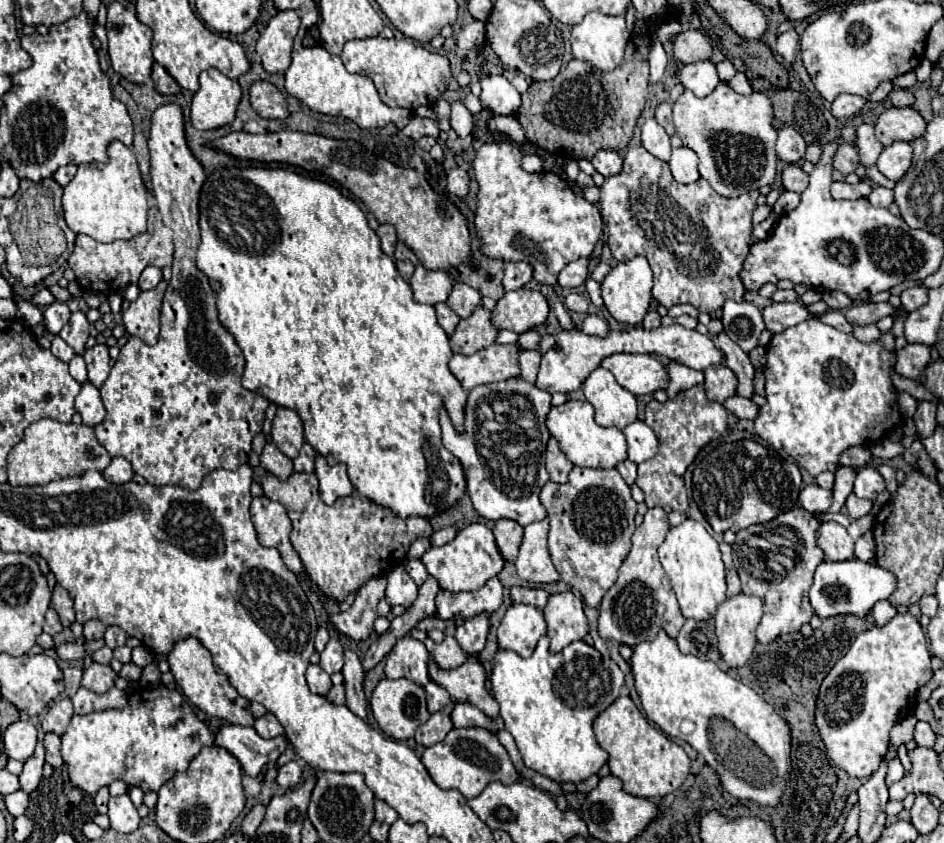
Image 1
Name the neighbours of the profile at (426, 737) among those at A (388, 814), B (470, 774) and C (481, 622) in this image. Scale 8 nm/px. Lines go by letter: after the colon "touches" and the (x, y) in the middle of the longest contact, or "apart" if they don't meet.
A: apart
B: touches (439, 740)
C: apart

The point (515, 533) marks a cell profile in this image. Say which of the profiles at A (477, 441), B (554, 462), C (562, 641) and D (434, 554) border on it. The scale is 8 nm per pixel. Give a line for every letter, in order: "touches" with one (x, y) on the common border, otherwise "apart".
A: touches (512, 520)
B: apart
C: apart
D: touches (498, 546)

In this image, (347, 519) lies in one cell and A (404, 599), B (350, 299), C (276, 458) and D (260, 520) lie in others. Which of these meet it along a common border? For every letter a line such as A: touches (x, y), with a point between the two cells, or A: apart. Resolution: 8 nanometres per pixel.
A: touches (393, 566)
B: touches (388, 507)
C: touches (276, 476)
D: touches (290, 531)

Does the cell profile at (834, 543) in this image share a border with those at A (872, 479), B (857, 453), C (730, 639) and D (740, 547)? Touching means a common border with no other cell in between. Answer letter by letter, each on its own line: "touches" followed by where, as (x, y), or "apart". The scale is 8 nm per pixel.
A: apart
B: apart
C: apart
D: touches (816, 541)

